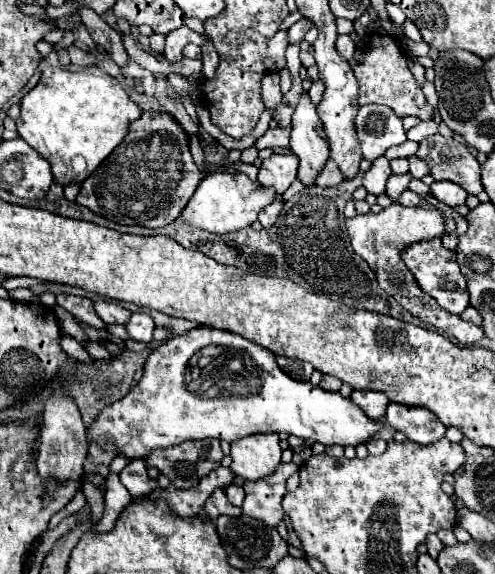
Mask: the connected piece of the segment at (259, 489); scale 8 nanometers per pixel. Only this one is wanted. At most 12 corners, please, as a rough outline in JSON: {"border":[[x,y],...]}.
{"border":[[282,462],[268,478],[244,482],[242,512],[266,526],[284,522],[280,502],[298,466]]}

